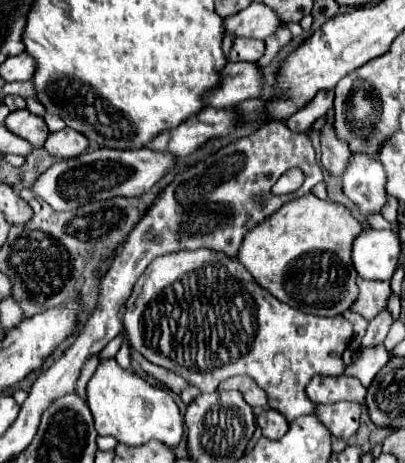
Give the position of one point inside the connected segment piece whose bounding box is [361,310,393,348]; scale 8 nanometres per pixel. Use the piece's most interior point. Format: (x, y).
(378, 327)

